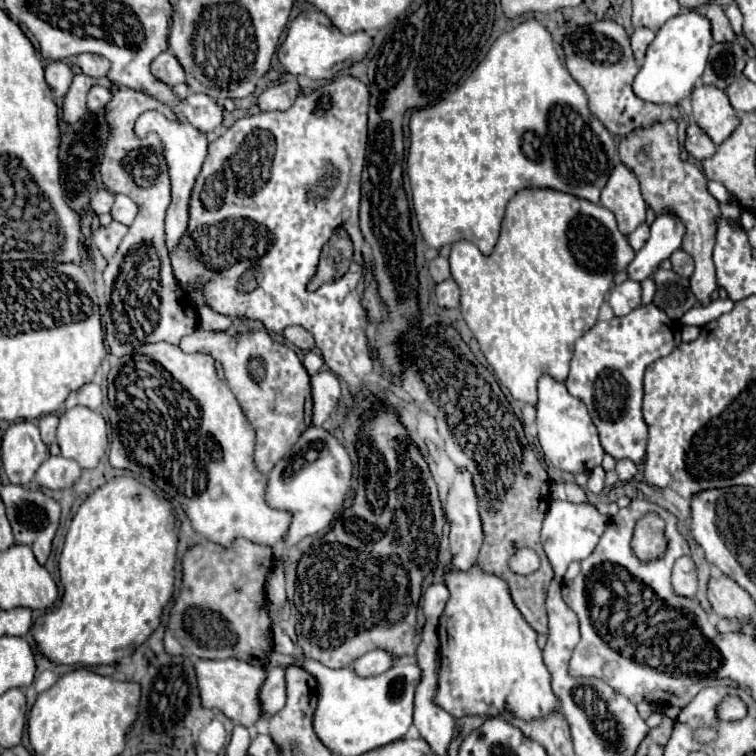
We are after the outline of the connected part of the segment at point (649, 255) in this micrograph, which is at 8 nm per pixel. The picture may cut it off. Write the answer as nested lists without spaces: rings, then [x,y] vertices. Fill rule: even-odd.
[[[662,211],[652,223],[650,239],[628,265],[628,277],[632,281],[642,281],[650,277],[658,269],[658,265],[682,245],[684,231],[684,223],[672,211]]]

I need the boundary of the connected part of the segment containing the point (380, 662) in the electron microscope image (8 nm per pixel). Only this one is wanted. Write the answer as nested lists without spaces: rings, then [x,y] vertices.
[[[376,649],[370,651],[366,655],[362,655],[360,659],[356,659],[352,663],[352,669],[360,675],[360,677],[372,677],[372,675],[380,675],[384,671],[388,671],[392,665],[396,665],[398,657],[394,657],[392,653],[384,651],[384,649]]]

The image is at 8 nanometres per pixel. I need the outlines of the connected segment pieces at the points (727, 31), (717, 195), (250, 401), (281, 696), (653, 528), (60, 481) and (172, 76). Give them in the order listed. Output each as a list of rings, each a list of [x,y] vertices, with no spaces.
[[[708,5],[706,9],[706,17],[710,19],[712,23],[712,35],[714,35],[714,41],[716,43],[730,43],[736,39],[734,31],[732,31],[732,25],[728,23],[728,17],[724,15],[724,9],[718,7],[718,5]]]
[[[708,180],[708,191],[713,195],[715,199],[718,199],[720,203],[730,203],[730,193],[726,191],[726,187],[722,183]]]
[[[204,329],[186,335],[180,341],[180,349],[184,353],[208,353],[222,363],[226,381],[256,431],[256,467],[268,475],[312,423],[310,377],[294,349],[282,341],[274,341],[266,331],[232,335],[228,331]]]
[[[272,667],[268,671],[268,677],[260,689],[260,701],[264,717],[272,717],[278,713],[286,703],[286,679],[284,679],[284,667]]]
[[[650,513],[636,523],[632,549],[642,561],[656,559],[664,553],[664,549],[666,549],[664,521],[656,513]]]
[[[50,457],[42,463],[42,467],[36,473],[36,481],[42,487],[48,489],[66,489],[70,487],[74,481],[78,481],[82,469],[74,459],[66,459],[66,457]]]
[[[164,51],[152,61],[152,73],[156,75],[156,79],[160,79],[172,87],[186,81],[184,69],[180,67],[180,61],[176,59],[176,55],[172,55],[172,51]]]

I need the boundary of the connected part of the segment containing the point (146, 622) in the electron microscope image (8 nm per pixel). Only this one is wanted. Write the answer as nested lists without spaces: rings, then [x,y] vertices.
[[[122,475],[122,477],[114,477],[108,483],[104,483],[102,487],[98,487],[94,493],[88,495],[88,499],[80,505],[80,509],[76,511],[72,525],[68,529],[66,535],[66,547],[62,549],[60,555],[60,579],[64,585],[64,595],[57,603],[55,608],[48,610],[34,624],[34,639],[40,647],[40,651],[54,663],[66,663],[66,665],[74,665],[74,663],[82,663],[82,665],[110,665],[120,661],[122,657],[134,653],[136,647],[140,647],[150,635],[152,631],[160,625],[160,615],[164,605],[172,599],[172,591],[174,591],[174,565],[176,565],[176,549],[178,549],[178,531],[180,531],[180,521],[176,517],[176,511],[172,507],[172,503],[160,495],[156,495],[152,489],[148,489],[146,485],[138,483],[136,479]]]

